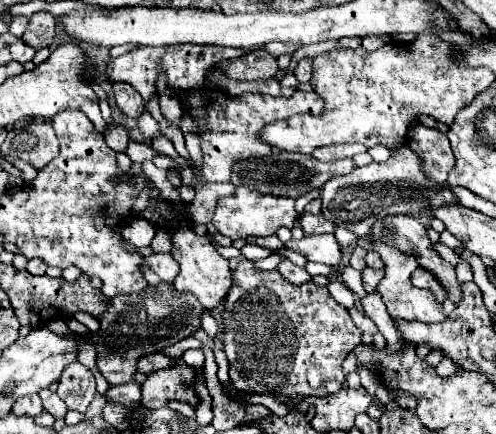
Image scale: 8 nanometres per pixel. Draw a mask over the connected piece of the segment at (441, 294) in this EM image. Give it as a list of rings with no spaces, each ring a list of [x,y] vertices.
[[[417,268],[411,276],[411,282],[417,286],[417,288],[424,288],[433,291],[436,296],[437,302],[443,304],[448,297],[447,290],[443,288],[443,284],[437,280],[437,276],[425,268]]]

